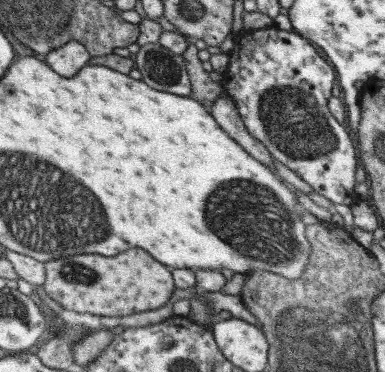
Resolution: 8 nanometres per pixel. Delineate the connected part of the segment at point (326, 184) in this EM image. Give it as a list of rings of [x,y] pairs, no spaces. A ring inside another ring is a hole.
[[[271,25],[264,29],[246,29],[235,37],[230,51],[228,66],[223,75],[222,86],[235,104],[243,125],[250,136],[262,143],[272,158],[279,160],[286,169],[296,173],[313,192],[317,192],[333,204],[350,206],[360,201],[355,191],[354,167],[358,156],[354,153],[352,140],[327,109],[331,97],[334,70],[310,45],[309,40]]]

